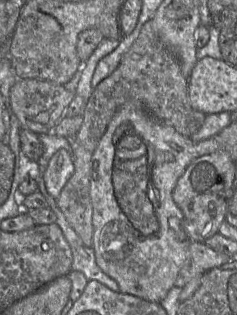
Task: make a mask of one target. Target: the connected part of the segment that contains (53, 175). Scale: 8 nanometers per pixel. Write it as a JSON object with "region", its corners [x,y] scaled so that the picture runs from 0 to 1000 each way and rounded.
{"region":[[[274,470],[236,479],[211,502],[181,556],[203,613],[245,632],[308,549],[312,514],[291,479]]]}

